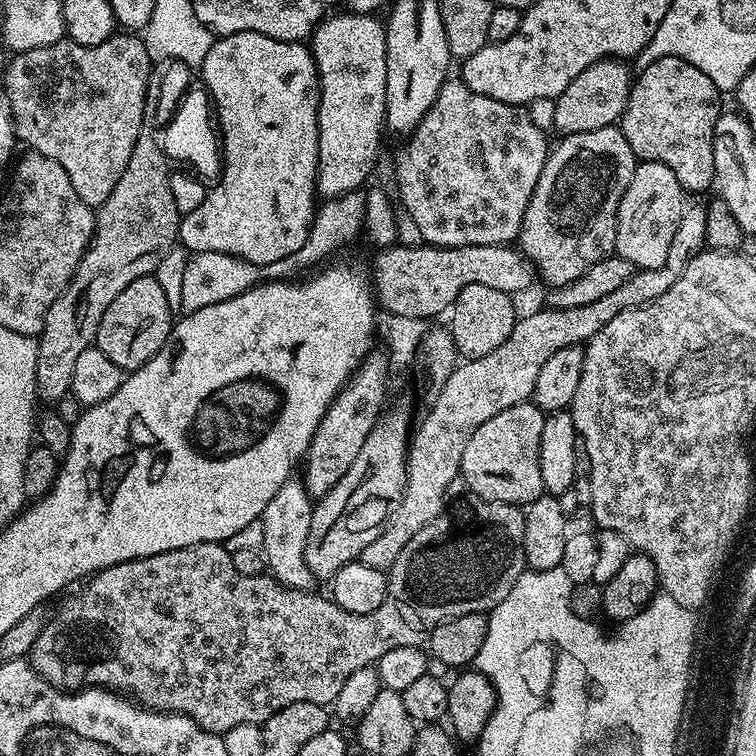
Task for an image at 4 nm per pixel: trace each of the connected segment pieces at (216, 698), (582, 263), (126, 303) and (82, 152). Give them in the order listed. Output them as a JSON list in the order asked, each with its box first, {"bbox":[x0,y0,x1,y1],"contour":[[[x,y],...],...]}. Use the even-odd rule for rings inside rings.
[{"bbox":[30,498,526,734],"contour":[[[479,498],[467,499],[460,500],[453,508],[451,505],[441,512],[438,518],[434,518],[434,522],[422,526],[422,530],[418,530],[418,534],[414,534],[414,538],[406,542],[402,554],[394,558],[394,566],[386,573],[388,596],[382,602],[382,606],[378,606],[378,610],[370,610],[370,614],[350,614],[350,610],[342,610],[342,606],[335,604],[327,595],[318,596],[314,590],[287,588],[286,585],[276,581],[271,574],[258,576],[238,574],[238,570],[234,570],[232,553],[223,543],[202,542],[194,546],[166,550],[162,554],[115,564],[97,572],[83,585],[85,588],[77,596],[62,601],[57,606],[56,613],[53,616],[51,613],[50,618],[45,619],[43,630],[38,634],[38,638],[34,638],[30,663],[43,680],[50,682],[50,686],[60,689],[61,692],[79,692],[86,688],[119,690],[131,697],[135,703],[151,708],[154,712],[179,712],[182,716],[189,716],[198,726],[202,726],[202,730],[217,734],[234,730],[234,726],[243,724],[263,725],[264,721],[272,717],[275,712],[286,706],[294,706],[294,702],[331,705],[333,700],[338,698],[339,690],[345,685],[346,678],[349,678],[354,671],[375,665],[376,661],[382,658],[382,654],[387,654],[389,650],[398,650],[398,646],[421,647],[430,633],[450,618],[475,612],[487,613],[494,606],[498,606],[498,602],[502,602],[506,594],[510,594],[510,586],[514,586],[514,582],[526,570],[522,550],[524,508],[521,505],[506,502]]]},{"bbox":[518,126,638,288],"contour":[[[616,126],[570,134],[557,141],[549,151],[548,160],[538,178],[538,186],[534,186],[534,194],[526,206],[518,237],[518,247],[536,267],[537,277],[552,288],[574,282],[574,278],[578,278],[578,274],[586,274],[594,262],[602,262],[602,258],[615,253],[618,206],[626,186],[630,186],[630,178],[638,163],[636,155],[630,150],[630,142],[626,142]]]},{"bbox":[94,275,174,373],"contour":[[[155,275],[143,276],[138,282],[130,282],[130,286],[110,302],[106,314],[102,314],[102,322],[98,322],[94,344],[110,362],[114,362],[114,366],[123,368],[125,373],[135,372],[162,350],[173,323],[174,314]]]},{"bbox":[3,34,154,210],"contour":[[[114,34],[106,42],[98,42],[98,46],[82,46],[75,44],[73,40],[67,38],[54,42],[50,46],[38,46],[34,50],[17,52],[7,61],[4,73],[3,99],[8,101],[8,109],[12,115],[12,130],[16,133],[17,141],[25,149],[46,154],[53,162],[58,162],[62,170],[66,170],[66,175],[70,178],[70,183],[74,185],[74,190],[82,202],[86,202],[93,210],[100,207],[106,198],[110,198],[110,190],[118,186],[118,178],[122,178],[122,170],[126,170],[126,162],[130,162],[130,153],[134,151],[134,142],[138,142],[138,134],[142,130],[142,118],[144,117],[144,107],[148,97],[148,80],[154,75],[154,62],[146,50],[143,39],[136,34]]]}]

